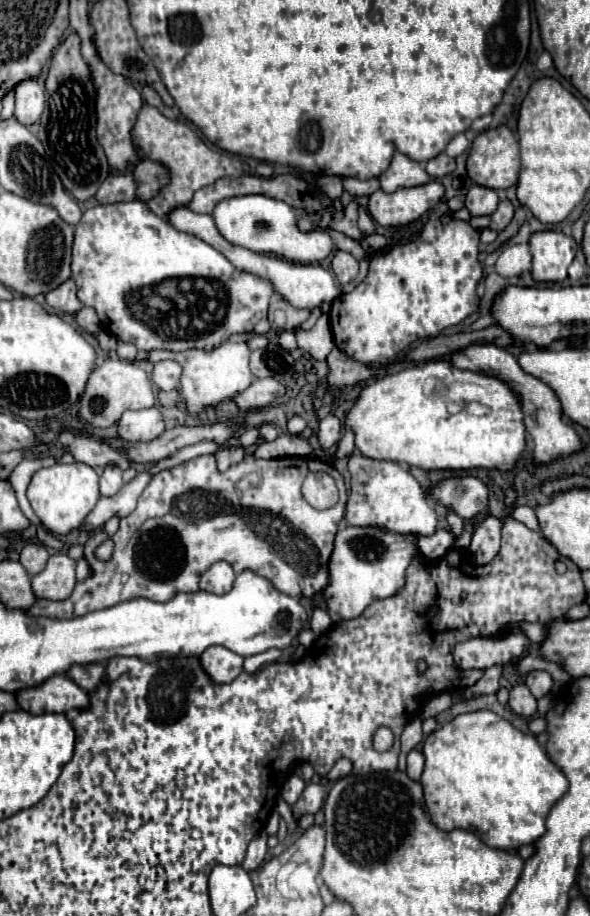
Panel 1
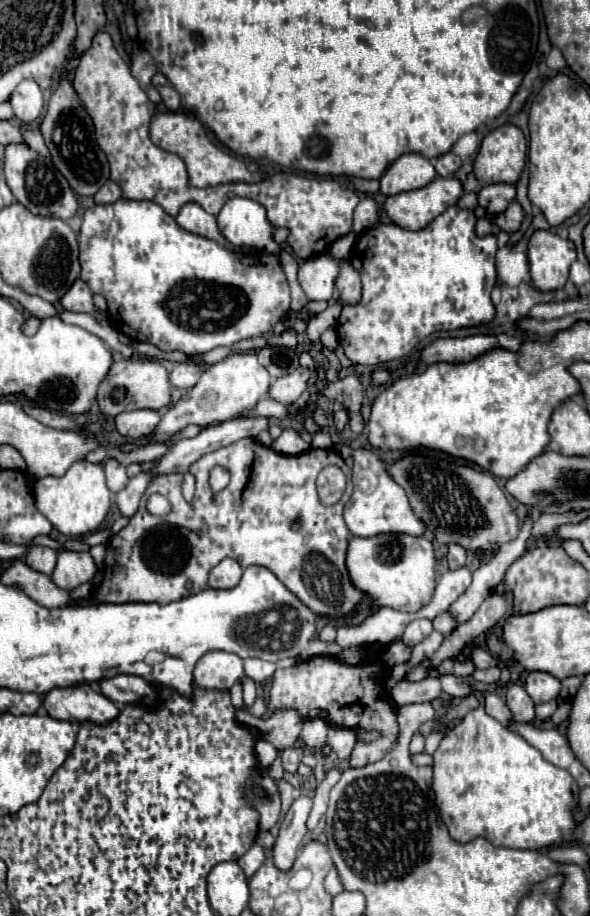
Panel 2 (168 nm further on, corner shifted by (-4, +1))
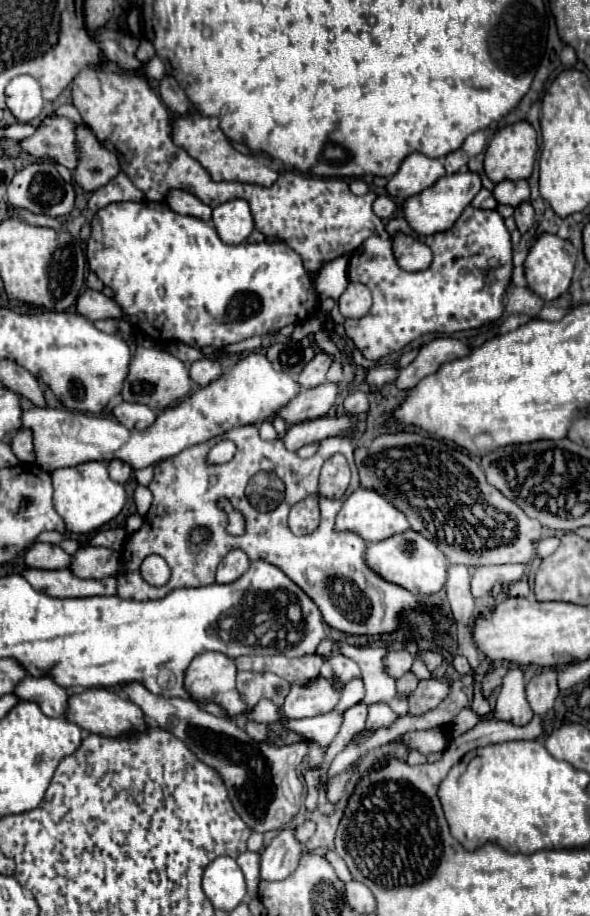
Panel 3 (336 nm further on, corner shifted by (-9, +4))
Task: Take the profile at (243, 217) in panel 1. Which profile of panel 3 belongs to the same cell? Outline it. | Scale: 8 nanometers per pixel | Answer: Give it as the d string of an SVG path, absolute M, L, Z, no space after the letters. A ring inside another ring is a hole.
M234 199L218 205L212 211L212 223L224 243L240 245L254 231L254 219L246 199Z

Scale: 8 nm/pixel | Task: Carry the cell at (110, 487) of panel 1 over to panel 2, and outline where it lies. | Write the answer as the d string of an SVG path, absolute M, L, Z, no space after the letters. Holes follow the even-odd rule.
M109 458L105 462L105 476L107 476L107 488L113 494L121 492L127 486L127 482L129 482L129 478L125 474L125 466L121 462L117 462L115 458Z

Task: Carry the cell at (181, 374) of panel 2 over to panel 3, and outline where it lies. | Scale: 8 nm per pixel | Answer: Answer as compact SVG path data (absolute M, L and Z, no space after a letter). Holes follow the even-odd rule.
M204 357L204 359L200 359L200 361L194 361L190 367L188 367L188 371L190 371L190 379L194 381L194 383L198 383L200 387L204 387L204 385L208 385L210 381L214 381L218 375L220 375L220 363L216 361L216 359L210 359L210 357Z

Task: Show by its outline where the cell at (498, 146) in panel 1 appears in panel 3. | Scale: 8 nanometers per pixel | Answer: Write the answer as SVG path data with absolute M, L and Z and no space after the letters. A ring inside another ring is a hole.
M518 121L500 129L488 143L484 171L490 181L528 179L536 159L536 131L528 121Z

